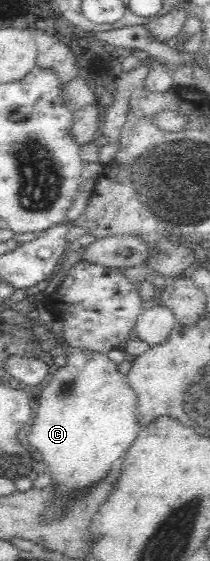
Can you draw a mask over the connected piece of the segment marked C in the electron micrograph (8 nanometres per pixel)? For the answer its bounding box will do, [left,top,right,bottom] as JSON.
[25,346,139,524]

